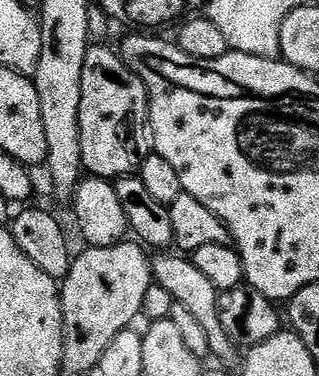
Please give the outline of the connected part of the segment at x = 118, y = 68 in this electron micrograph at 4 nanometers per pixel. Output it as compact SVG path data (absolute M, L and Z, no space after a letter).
M92 43L89 44L86 51L86 63L82 63L82 107L78 115L80 130L82 131L82 163L84 164L85 174L93 177L103 177L105 179L115 179L118 177L131 177L139 170L140 165L150 155L150 122L148 120L148 88L146 83L142 83L142 79L133 71L123 57L115 48L111 49L108 43Z

